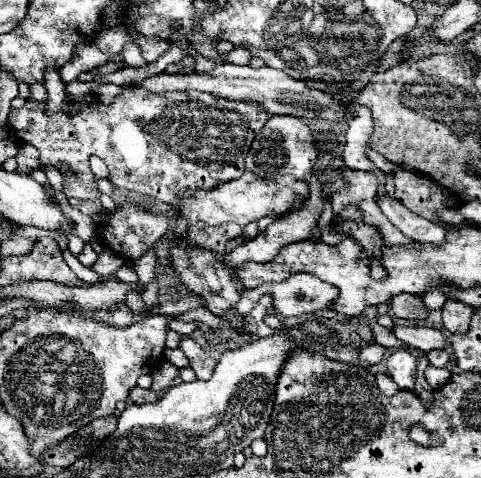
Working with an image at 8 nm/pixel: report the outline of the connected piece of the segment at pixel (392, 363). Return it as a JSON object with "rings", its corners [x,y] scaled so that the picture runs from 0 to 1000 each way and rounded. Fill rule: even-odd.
{"rings":[[[825,730],[805,747],[805,776],[830,814],[859,818],[867,789],[867,751],[846,730]]]}

